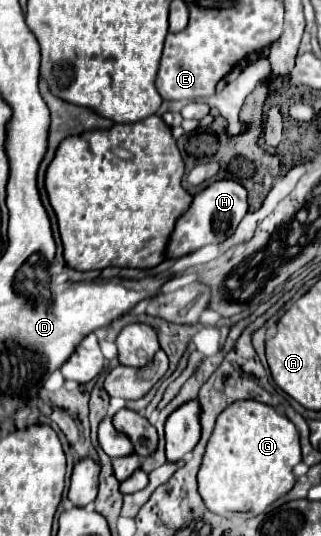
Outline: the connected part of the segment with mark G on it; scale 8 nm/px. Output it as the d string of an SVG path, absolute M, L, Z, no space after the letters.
M237 400L219 414L207 442L197 476L199 494L205 506L219 516L251 518L293 488L293 466L299 462L301 446L295 424L263 402Z

